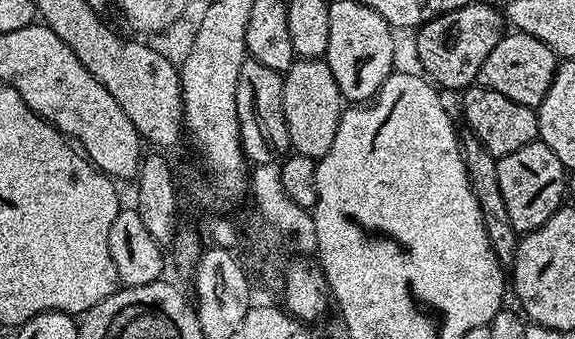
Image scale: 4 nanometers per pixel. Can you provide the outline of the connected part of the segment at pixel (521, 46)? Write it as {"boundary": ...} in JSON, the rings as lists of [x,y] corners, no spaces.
{"boundary":[[[512,31],[500,40],[494,51],[490,51],[486,63],[482,63],[479,80],[486,87],[506,95],[506,99],[514,99],[514,103],[539,107],[542,99],[546,99],[546,91],[550,91],[557,66],[556,52],[546,47],[546,43],[525,33]]]}

